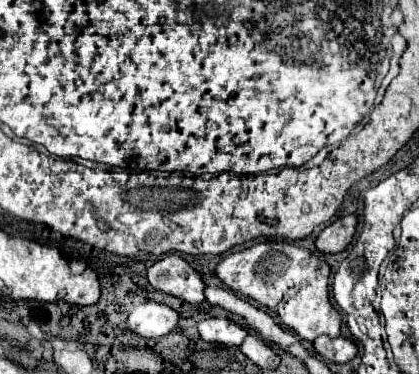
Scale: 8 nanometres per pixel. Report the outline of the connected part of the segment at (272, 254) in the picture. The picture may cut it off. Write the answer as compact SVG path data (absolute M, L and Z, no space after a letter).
M261 242L247 250L227 254L215 274L233 290L245 298L259 302L277 314L289 330L297 332L303 340L313 342L317 336L339 336L341 334L341 316L329 302L329 264L291 242Z

